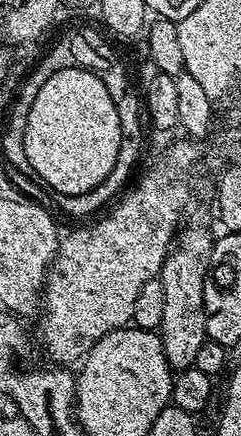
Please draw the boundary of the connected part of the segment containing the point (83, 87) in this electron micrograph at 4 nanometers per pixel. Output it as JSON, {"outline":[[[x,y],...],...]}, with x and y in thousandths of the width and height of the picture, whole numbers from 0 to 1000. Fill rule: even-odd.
{"outline":[[[253,163],[133,234],[100,296],[100,346],[137,399],[224,447],[365,445],[465,394],[498,319],[490,245],[440,227],[423,190],[344,163]]]}

